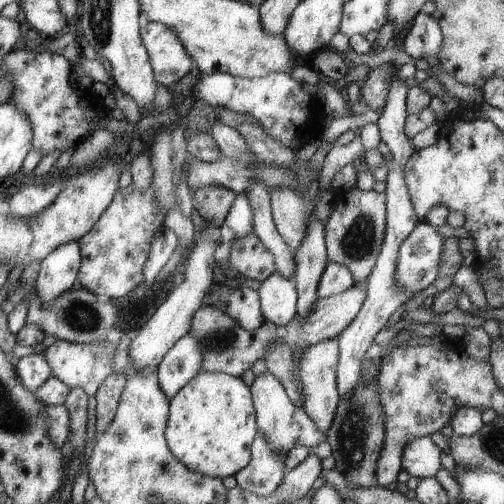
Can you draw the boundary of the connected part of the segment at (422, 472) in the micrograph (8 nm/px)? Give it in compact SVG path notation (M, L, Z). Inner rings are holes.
M429 436L418 437L403 450L403 470L416 478L434 477L442 468L439 445Z

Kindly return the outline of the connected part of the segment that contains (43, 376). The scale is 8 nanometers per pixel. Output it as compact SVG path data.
M41 350L33 355L21 357L14 366L19 381L33 393L51 378L51 365L47 363Z

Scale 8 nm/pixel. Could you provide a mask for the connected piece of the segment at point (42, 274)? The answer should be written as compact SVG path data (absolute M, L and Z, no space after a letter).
M72 242L52 251L41 262L34 289L43 309L77 286L82 260L79 244Z

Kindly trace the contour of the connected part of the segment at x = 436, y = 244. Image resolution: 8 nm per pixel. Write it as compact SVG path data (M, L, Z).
M420 221L400 245L395 281L406 291L422 291L438 277L444 239L434 225Z

